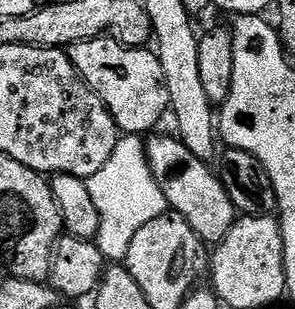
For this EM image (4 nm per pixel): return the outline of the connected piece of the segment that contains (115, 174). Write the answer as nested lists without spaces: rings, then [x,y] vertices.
[[[121,134],[114,145],[114,153],[110,153],[110,161],[106,161],[106,165],[102,165],[102,169],[98,169],[98,173],[86,182],[100,218],[100,228],[94,240],[98,249],[102,249],[105,260],[127,260],[130,241],[134,241],[138,229],[142,229],[142,225],[150,225],[154,217],[169,210],[164,191],[158,189],[158,181],[154,181],[145,140],[138,135]]]

